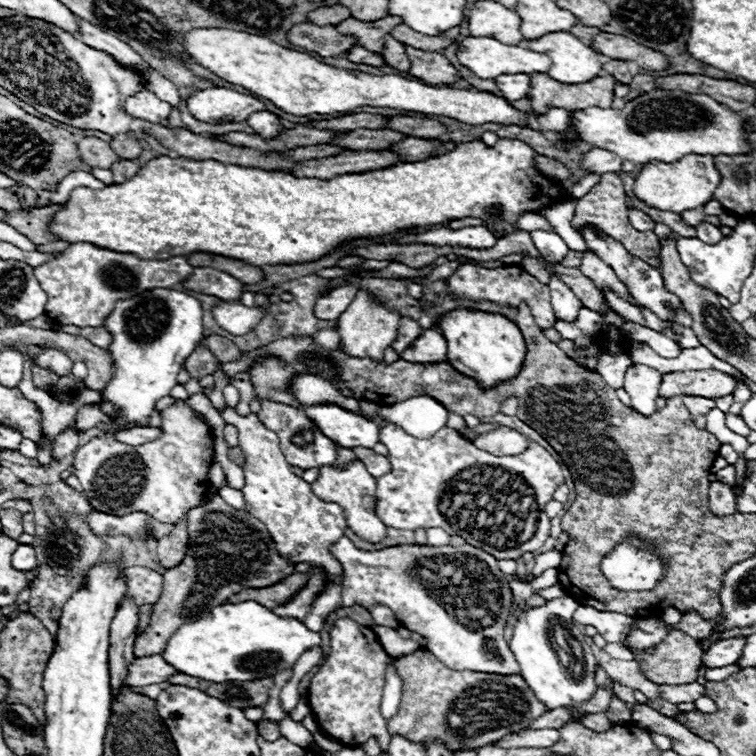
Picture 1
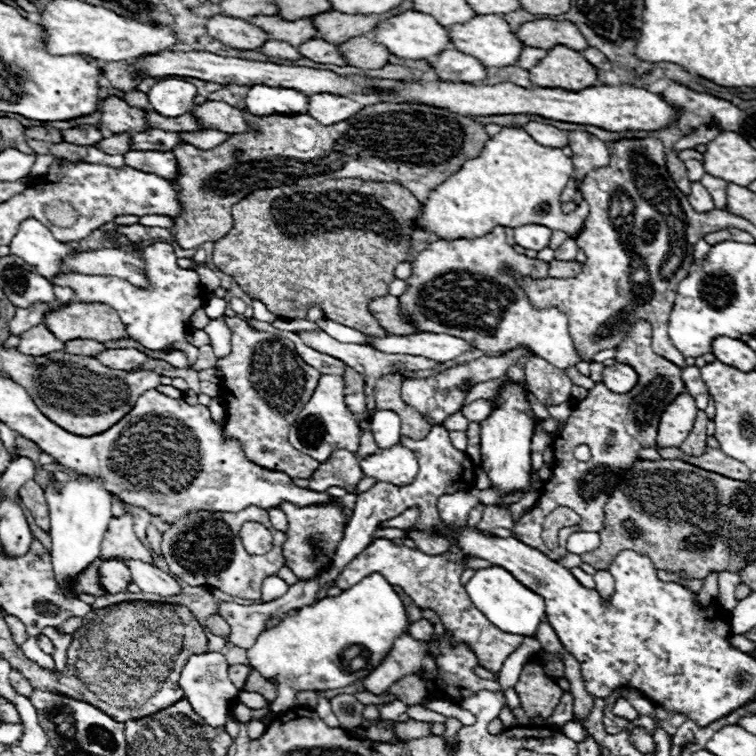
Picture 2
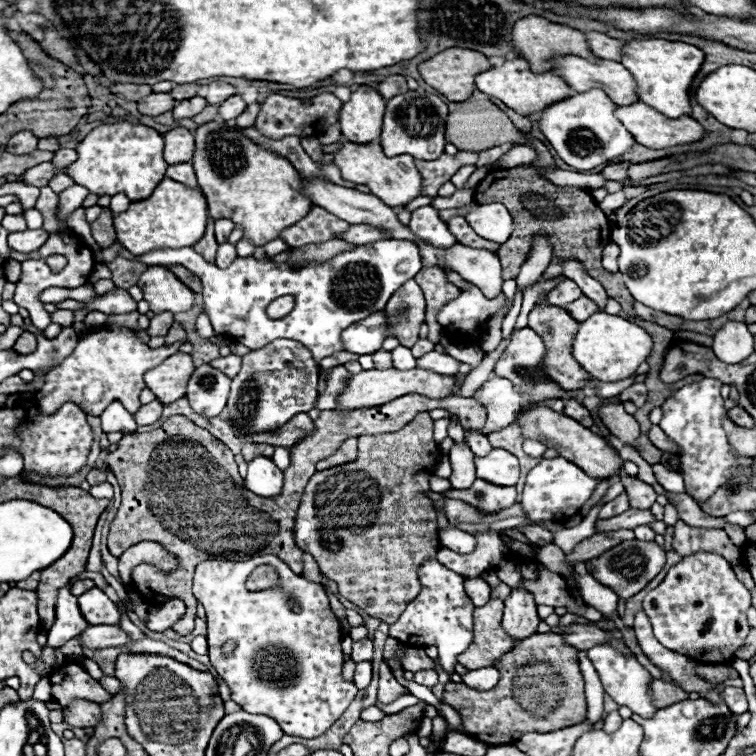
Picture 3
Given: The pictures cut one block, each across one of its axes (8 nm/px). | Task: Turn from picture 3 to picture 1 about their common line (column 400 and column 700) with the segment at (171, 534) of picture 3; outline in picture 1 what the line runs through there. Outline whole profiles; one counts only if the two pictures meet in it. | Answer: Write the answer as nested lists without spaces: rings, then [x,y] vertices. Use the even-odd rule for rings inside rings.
[[[684,396],[684,404],[692,416],[692,422],[698,428],[706,426],[706,414],[716,406],[712,398],[702,398],[702,396]]]

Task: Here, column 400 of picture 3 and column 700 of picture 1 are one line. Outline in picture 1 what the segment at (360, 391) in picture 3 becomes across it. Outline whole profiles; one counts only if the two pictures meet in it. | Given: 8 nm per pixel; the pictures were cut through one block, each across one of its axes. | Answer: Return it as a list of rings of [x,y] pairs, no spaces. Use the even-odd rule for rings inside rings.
[[[686,370],[662,376],[660,396],[710,396],[722,398],[736,390],[736,380],[718,370]]]

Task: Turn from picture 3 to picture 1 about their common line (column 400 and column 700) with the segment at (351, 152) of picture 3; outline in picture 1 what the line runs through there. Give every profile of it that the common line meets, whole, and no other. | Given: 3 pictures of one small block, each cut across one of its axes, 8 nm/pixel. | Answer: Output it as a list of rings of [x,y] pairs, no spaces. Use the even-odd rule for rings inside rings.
[[[690,154],[676,162],[644,164],[644,168],[638,172],[634,180],[634,194],[650,208],[680,214],[684,210],[702,208],[708,200],[712,200],[712,194],[718,184],[720,184],[720,172],[714,168],[714,158]]]

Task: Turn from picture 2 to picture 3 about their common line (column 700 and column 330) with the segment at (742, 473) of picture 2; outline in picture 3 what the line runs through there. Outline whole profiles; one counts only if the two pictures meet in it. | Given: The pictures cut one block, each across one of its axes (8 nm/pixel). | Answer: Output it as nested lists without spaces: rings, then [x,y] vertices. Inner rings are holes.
[[[358,438],[344,440],[344,444],[340,444],[340,448],[332,456],[328,456],[328,458],[324,458],[324,460],[318,462],[318,470],[328,470],[332,466],[340,466],[340,464],[348,464],[348,462],[356,460],[358,458],[356,442],[358,442]]]

